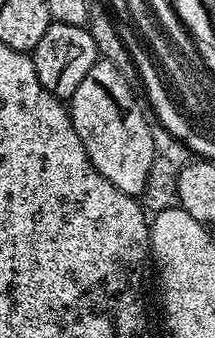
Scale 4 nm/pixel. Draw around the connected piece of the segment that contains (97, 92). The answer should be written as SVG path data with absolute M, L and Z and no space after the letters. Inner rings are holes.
M99 59L94 68L88 70L84 82L80 82L68 98L68 111L92 166L96 166L96 170L116 186L116 190L124 190L124 194L135 198L141 197L156 157L154 136L133 90L114 69L112 61Z

